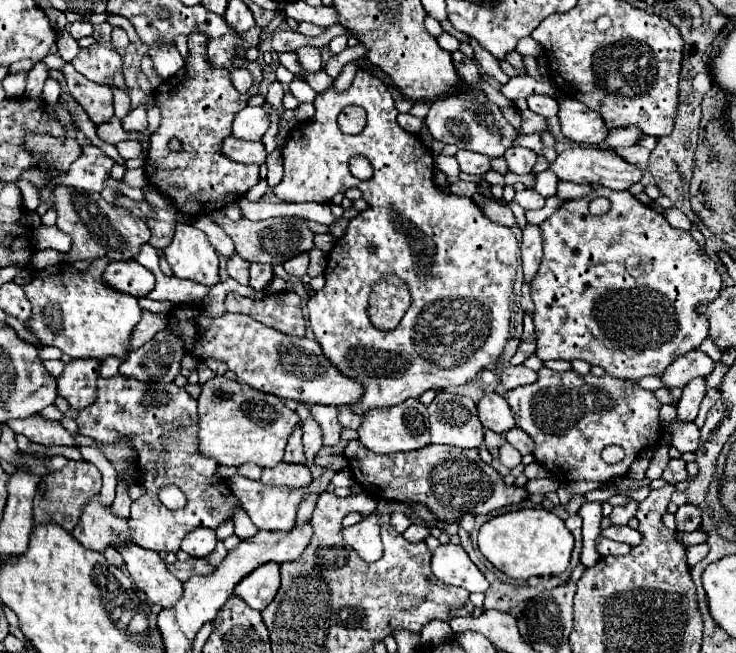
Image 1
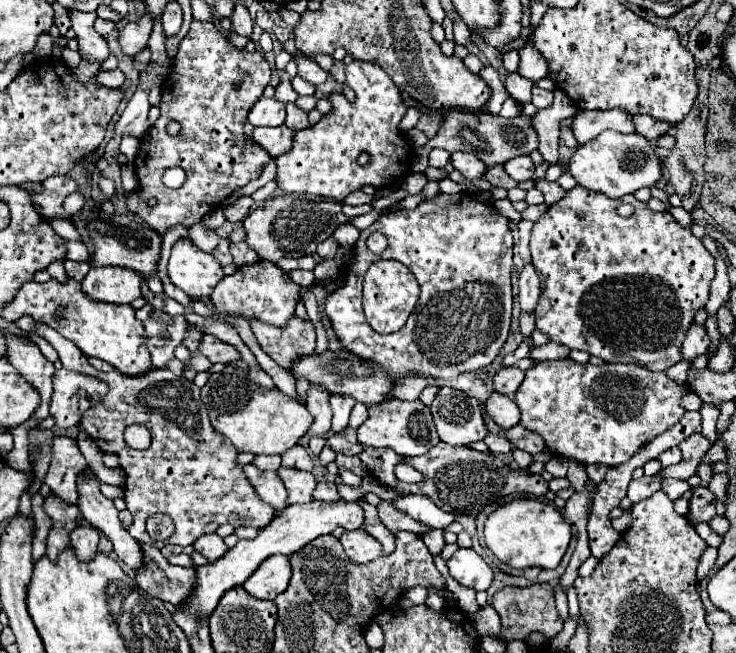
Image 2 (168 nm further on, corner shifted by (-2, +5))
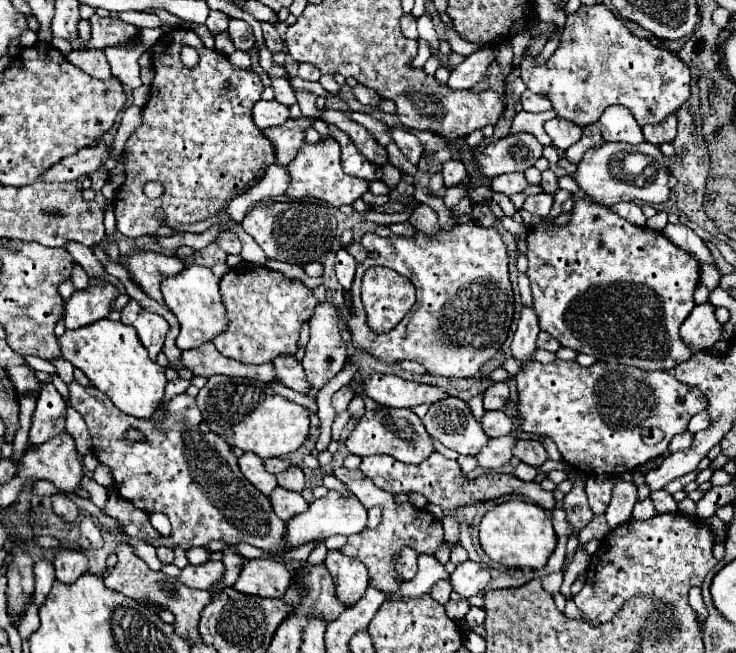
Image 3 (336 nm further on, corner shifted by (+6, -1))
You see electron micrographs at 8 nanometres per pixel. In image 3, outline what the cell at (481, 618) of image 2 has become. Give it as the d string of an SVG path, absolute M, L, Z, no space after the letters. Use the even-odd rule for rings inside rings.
M470 608L468 614L466 614L466 618L464 618L464 622L472 630L472 626L482 626L484 624L484 618L486 618L484 608Z

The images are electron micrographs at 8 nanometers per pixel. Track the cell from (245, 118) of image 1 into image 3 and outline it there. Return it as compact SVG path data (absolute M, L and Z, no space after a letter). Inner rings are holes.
M260 100L252 110L252 118L260 130L270 128L270 126L280 126L282 122L288 120L288 106L276 100L270 100L270 102Z

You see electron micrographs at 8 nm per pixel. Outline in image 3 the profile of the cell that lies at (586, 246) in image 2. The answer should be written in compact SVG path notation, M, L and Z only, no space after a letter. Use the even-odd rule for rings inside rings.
M574 196L572 200L574 200L574 208L570 212L570 220L566 226L532 228L532 230L528 230L528 236L526 236L526 258L528 258L528 272L526 274L532 284L534 312L538 314L540 328L544 332L552 334L564 348L572 348L578 354L590 354L600 362L626 364L626 366L634 366L634 368L642 368L642 370L670 370L670 368L676 368L678 364L686 362L692 356L692 350L680 340L678 328L688 318L690 310L696 306L694 304L694 290L700 284L700 264L696 262L696 258L692 258L686 250L682 250L680 246L670 242L662 232L650 230L646 226L644 228L634 226L628 220L624 220L622 216L618 216L616 212L612 212L608 206L596 204L586 198L578 198L578 196Z

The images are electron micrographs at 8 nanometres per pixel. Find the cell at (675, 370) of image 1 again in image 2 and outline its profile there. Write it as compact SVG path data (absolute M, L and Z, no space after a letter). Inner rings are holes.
M692 324L690 326L690 332L686 334L686 340L682 344L682 358L684 360L694 360L698 358L700 354L704 354L710 346L710 338L708 338L708 332L702 324Z

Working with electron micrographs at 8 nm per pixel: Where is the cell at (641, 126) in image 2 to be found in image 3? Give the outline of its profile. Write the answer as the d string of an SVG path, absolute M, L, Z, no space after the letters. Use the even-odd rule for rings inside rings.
M672 114L670 118L666 118L666 122L660 124L646 124L642 126L642 132L650 144L660 146L664 142L672 142L676 136L676 116Z

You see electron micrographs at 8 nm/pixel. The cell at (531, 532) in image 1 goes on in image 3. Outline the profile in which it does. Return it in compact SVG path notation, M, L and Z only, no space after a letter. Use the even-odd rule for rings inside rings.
M508 500L488 510L480 522L482 550L498 564L506 568L530 568L542 570L556 548L556 534L552 528L550 512L538 508L534 502Z

